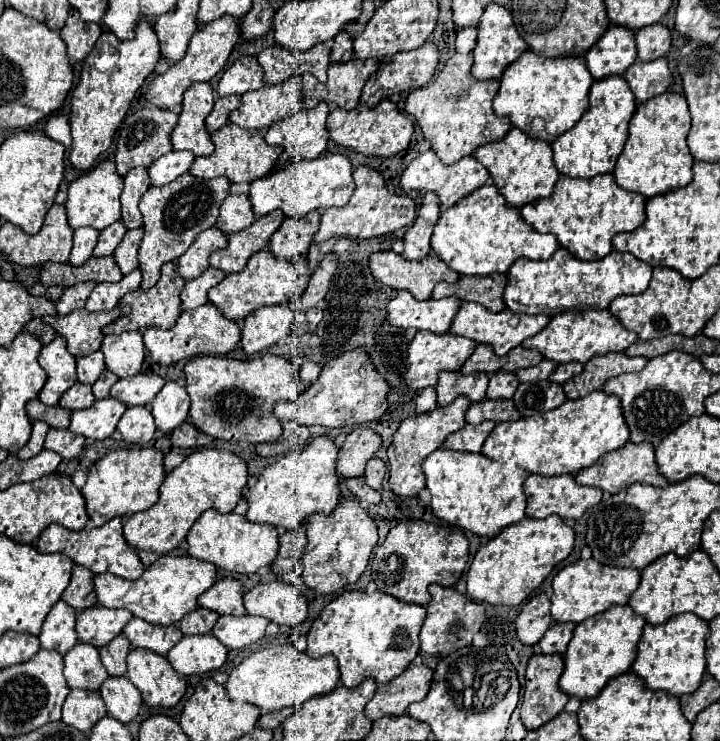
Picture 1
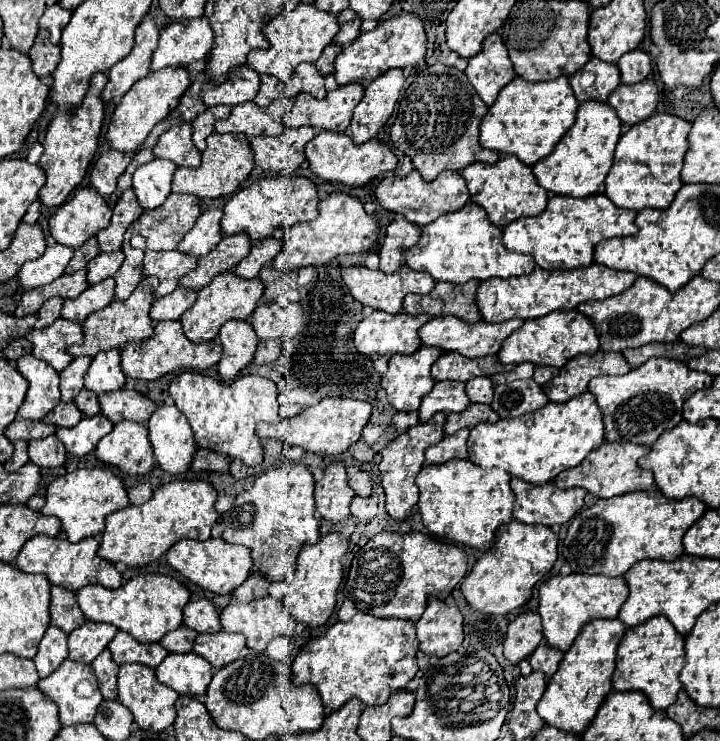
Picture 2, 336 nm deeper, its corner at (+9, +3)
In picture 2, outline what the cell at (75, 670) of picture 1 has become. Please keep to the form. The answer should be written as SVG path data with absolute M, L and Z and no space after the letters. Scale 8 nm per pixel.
M65 659L49 677L41 679L39 689L59 705L59 721L61 721L61 725L91 723L95 713L97 713L99 703L103 701L91 665L83 665L83 663L71 661L71 659Z

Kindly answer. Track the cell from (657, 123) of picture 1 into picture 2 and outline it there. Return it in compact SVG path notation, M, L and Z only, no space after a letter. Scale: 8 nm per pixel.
M655 113L649 119L631 125L617 143L613 167L605 179L605 195L613 201L613 205L633 211L645 207L667 209L683 185L679 173L687 151L689 131L691 125L671 113Z

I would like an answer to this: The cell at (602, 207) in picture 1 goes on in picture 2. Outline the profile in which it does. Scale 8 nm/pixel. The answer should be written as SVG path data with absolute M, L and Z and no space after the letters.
M551 195L547 207L537 217L519 217L503 229L503 245L517 253L531 255L541 269L575 269L593 263L593 249L609 237L633 235L637 231L635 211L617 209L605 195L573 199Z

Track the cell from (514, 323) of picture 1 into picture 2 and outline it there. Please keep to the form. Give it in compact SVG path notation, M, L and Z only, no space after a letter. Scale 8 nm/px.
M433 317L425 323L425 329L421 329L419 337L423 341L423 345L435 345L443 351L457 351L469 359L477 359L477 357L485 357L485 355L495 355L501 349L501 343L513 333L517 331L525 321L521 319L509 319L503 323L487 323L487 321L477 321L477 323L465 323L459 317Z

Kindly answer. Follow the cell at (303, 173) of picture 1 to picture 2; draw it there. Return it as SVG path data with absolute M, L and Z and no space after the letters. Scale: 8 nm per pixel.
M273 175L265 179L257 179L239 191L235 191L225 207L223 207L223 221L221 229L225 235L235 235L239 231L245 231L251 241L259 241L263 237L273 235L277 227L289 229L295 223L307 223L313 221L319 211L319 195L317 185L307 177L295 177L295 175Z

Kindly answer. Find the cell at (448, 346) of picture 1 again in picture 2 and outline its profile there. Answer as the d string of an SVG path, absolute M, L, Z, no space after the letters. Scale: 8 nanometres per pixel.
M419 347L417 353L411 355L393 355L389 359L389 369L381 377L383 387L387 391L389 403L397 411L413 411L419 409L423 395L427 395L435 379L431 377L431 365L443 355L437 347Z

